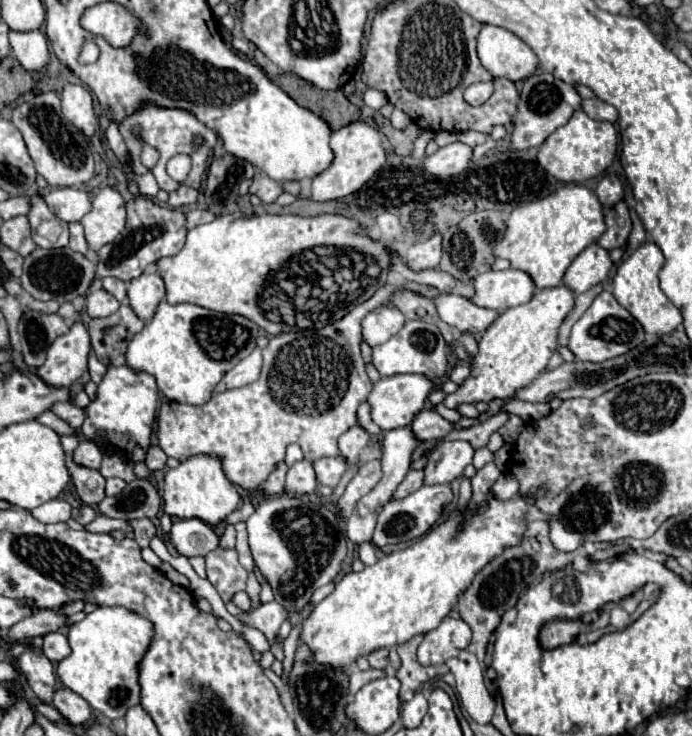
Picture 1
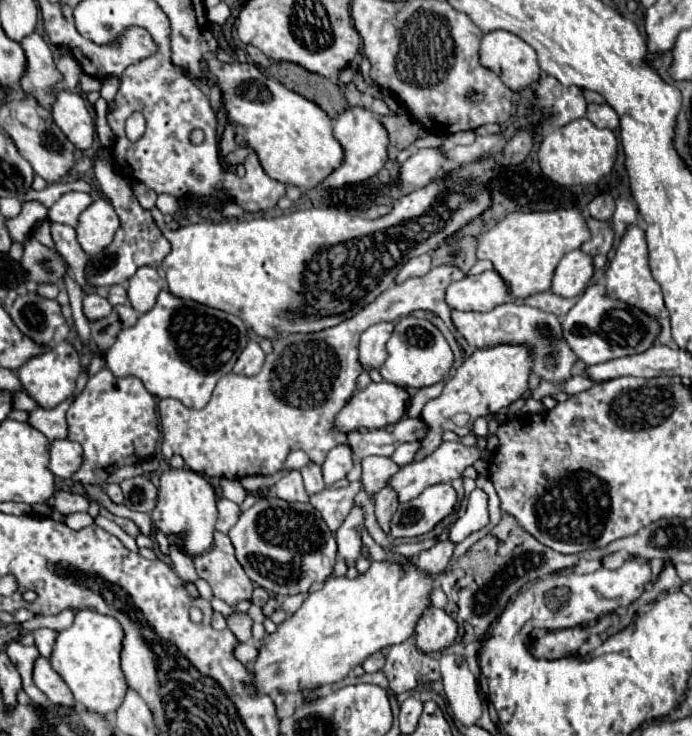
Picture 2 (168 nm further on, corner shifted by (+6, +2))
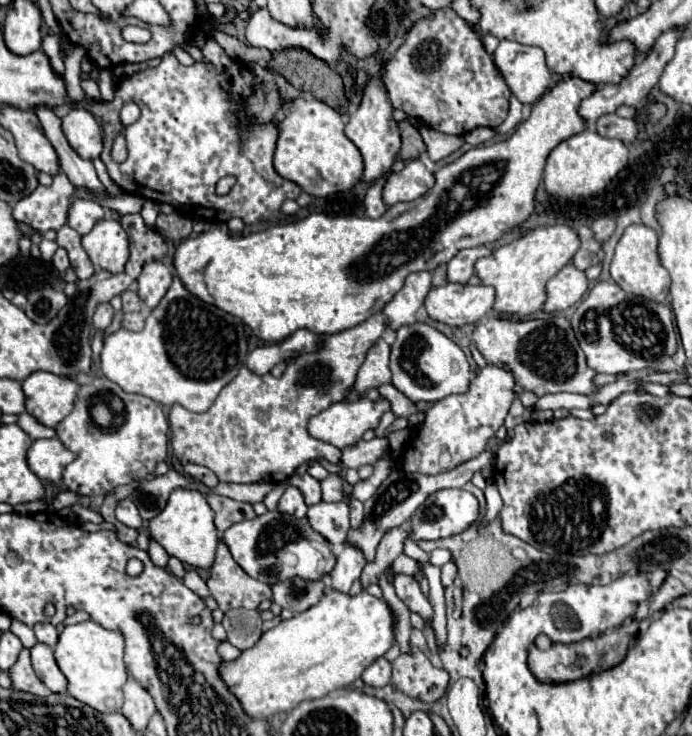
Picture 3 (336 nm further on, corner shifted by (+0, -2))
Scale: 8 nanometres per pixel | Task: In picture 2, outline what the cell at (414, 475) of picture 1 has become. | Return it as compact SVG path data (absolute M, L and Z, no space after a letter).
M383 487L377 495L375 495L375 515L377 521L381 525L381 529L389 535L389 521L397 509L397 493L389 487Z

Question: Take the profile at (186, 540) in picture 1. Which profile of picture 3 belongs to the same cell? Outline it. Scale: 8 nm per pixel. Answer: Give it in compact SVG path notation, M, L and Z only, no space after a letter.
M189 569L189 571L185 573L183 583L185 583L189 589L195 589L195 593L199 593L199 597L207 597L207 595L209 595L209 589L207 589L205 581L203 581L203 579L199 577L199 573L193 571L193 569Z

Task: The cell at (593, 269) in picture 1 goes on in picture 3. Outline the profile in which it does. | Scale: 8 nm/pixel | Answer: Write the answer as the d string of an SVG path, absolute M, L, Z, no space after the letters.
M573 263L565 265L547 285L545 311L553 313L575 305L585 295L587 289L589 289L589 279L585 271L577 269Z

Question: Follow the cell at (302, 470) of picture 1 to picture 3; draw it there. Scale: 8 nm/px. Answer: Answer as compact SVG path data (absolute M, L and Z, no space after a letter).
M287 487L283 497L279 499L279 511L291 513L295 517L305 517L307 515L307 503L303 501L303 493L297 487Z

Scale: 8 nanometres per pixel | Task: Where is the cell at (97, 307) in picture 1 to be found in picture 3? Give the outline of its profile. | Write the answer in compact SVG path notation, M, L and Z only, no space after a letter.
M101 303L101 305L95 309L95 313L93 313L93 327L95 327L97 331L107 329L107 327L111 325L113 315L115 315L113 307L111 307L109 303Z

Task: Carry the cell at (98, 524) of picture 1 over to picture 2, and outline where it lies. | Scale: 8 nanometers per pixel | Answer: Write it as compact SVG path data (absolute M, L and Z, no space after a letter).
M73 513L73 515L67 515L67 517L65 517L65 523L67 523L67 527L71 527L71 529L83 529L83 527L91 525L93 519L91 519L87 513Z

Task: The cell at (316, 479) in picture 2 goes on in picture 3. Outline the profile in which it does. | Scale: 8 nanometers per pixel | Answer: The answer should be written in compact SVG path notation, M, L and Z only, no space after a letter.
M305 473L305 475L291 475L287 479L287 483L301 489L307 505L315 505L315 503L321 501L321 483L317 479L313 479L309 473Z

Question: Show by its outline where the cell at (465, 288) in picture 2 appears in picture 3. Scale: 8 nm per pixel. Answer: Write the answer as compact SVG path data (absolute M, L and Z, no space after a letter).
M447 283L433 287L425 297L431 319L447 325L473 325L493 313L495 289L491 285Z

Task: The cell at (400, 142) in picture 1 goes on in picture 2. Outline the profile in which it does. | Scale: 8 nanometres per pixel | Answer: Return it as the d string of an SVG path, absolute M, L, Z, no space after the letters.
M385 115L381 117L381 123L389 133L391 145L397 149L407 149L415 139L425 135L423 127L415 119L405 115Z

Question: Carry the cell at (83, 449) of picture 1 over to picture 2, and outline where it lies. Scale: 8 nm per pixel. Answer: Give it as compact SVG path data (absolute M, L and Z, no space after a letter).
M57 439L49 443L49 471L61 479L69 479L83 463L81 445L69 439Z

